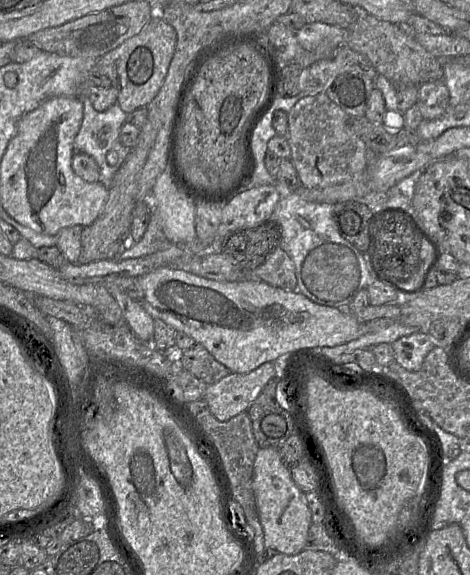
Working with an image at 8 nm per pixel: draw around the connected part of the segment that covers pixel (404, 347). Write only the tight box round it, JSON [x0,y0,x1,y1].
[392,332,435,372]

